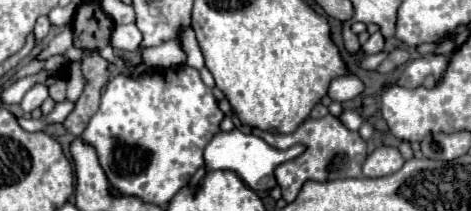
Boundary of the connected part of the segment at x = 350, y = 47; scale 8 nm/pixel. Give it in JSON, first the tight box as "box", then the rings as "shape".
{"box":[343,27,361,53],"shape":[[[351,27],[348,28],[349,30],[346,31],[345,28],[343,28],[343,40],[344,40],[344,46],[347,52],[349,53],[356,53],[361,49],[361,44],[359,42],[358,36],[351,31]]]}

